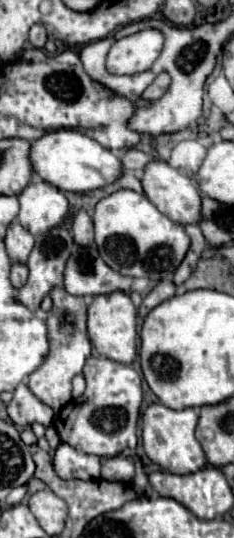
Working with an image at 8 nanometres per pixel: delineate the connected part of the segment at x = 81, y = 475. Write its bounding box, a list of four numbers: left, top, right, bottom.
[53,443,101,479]

